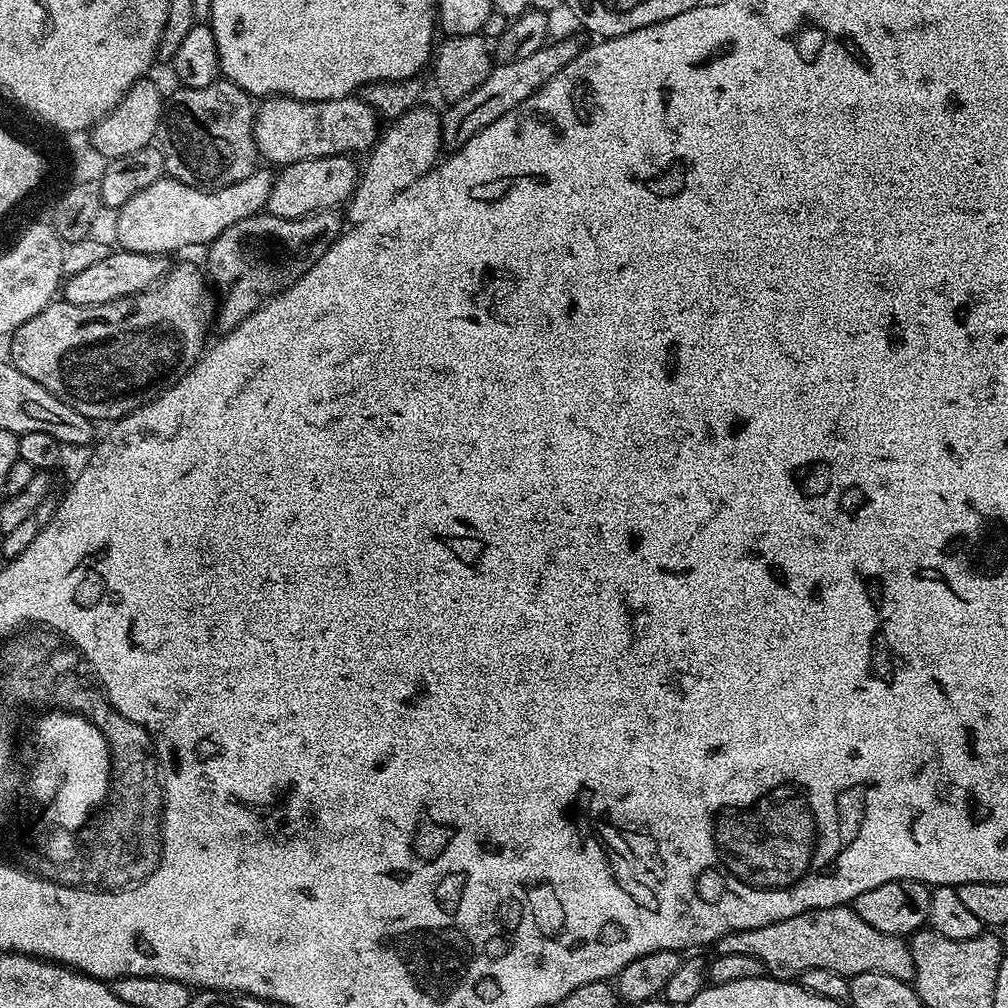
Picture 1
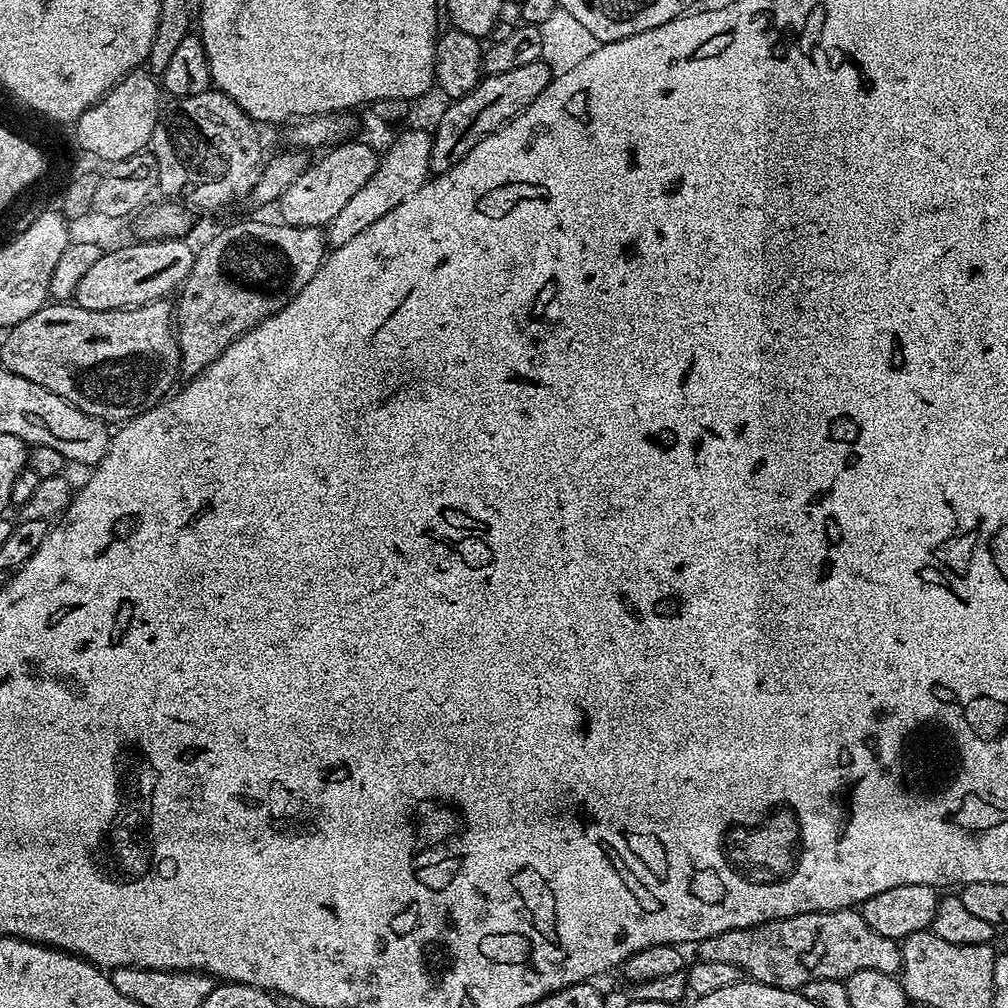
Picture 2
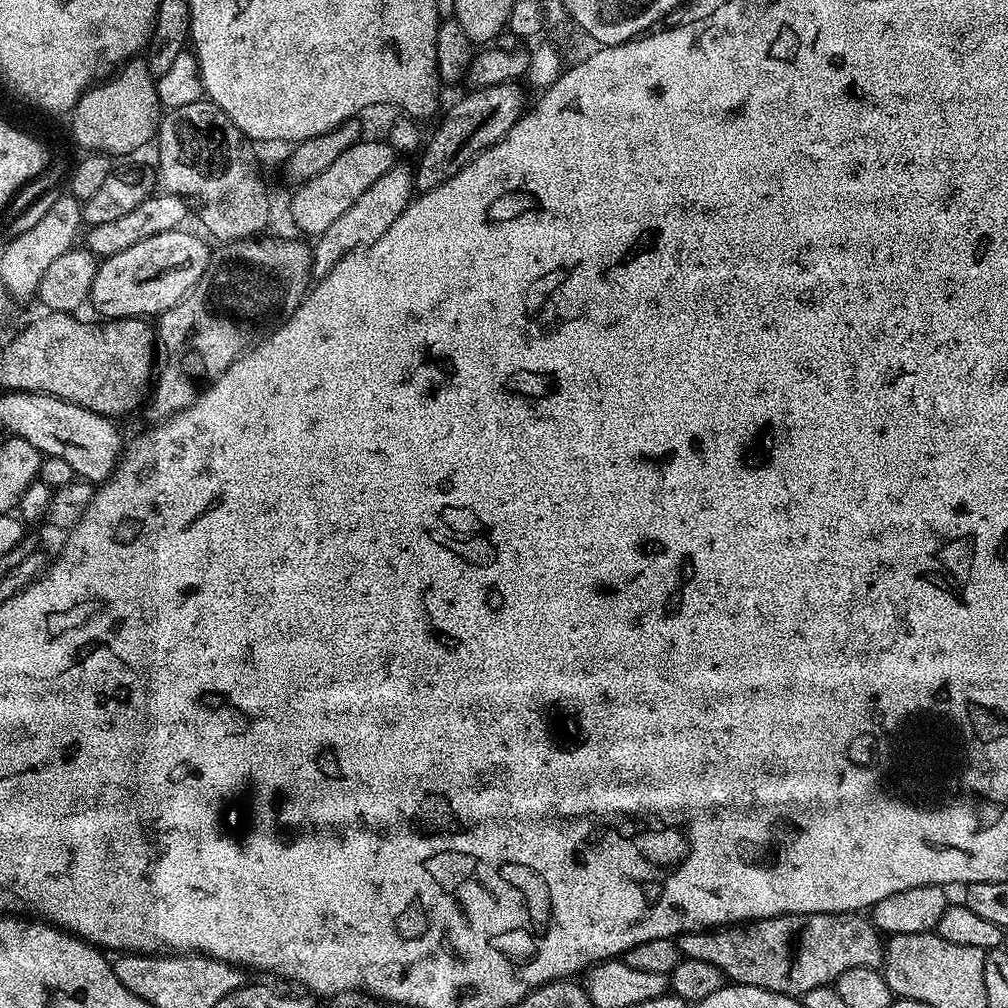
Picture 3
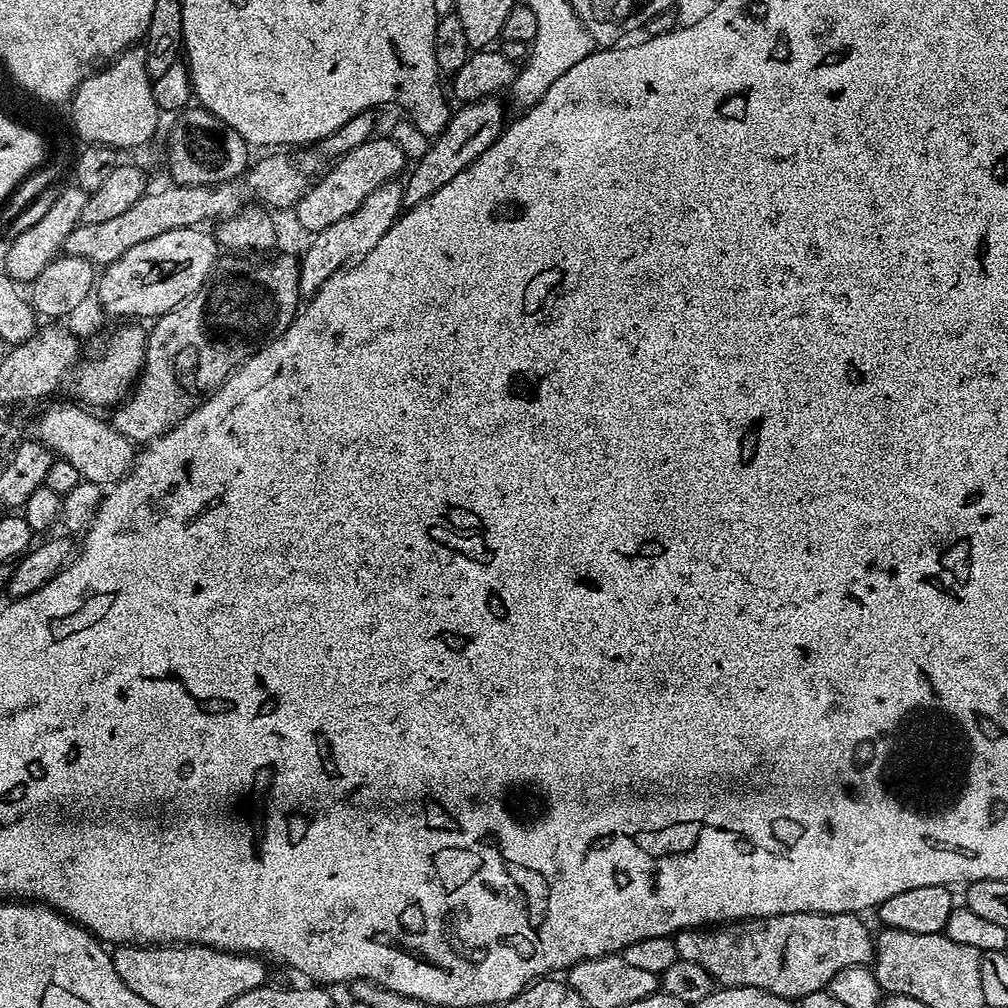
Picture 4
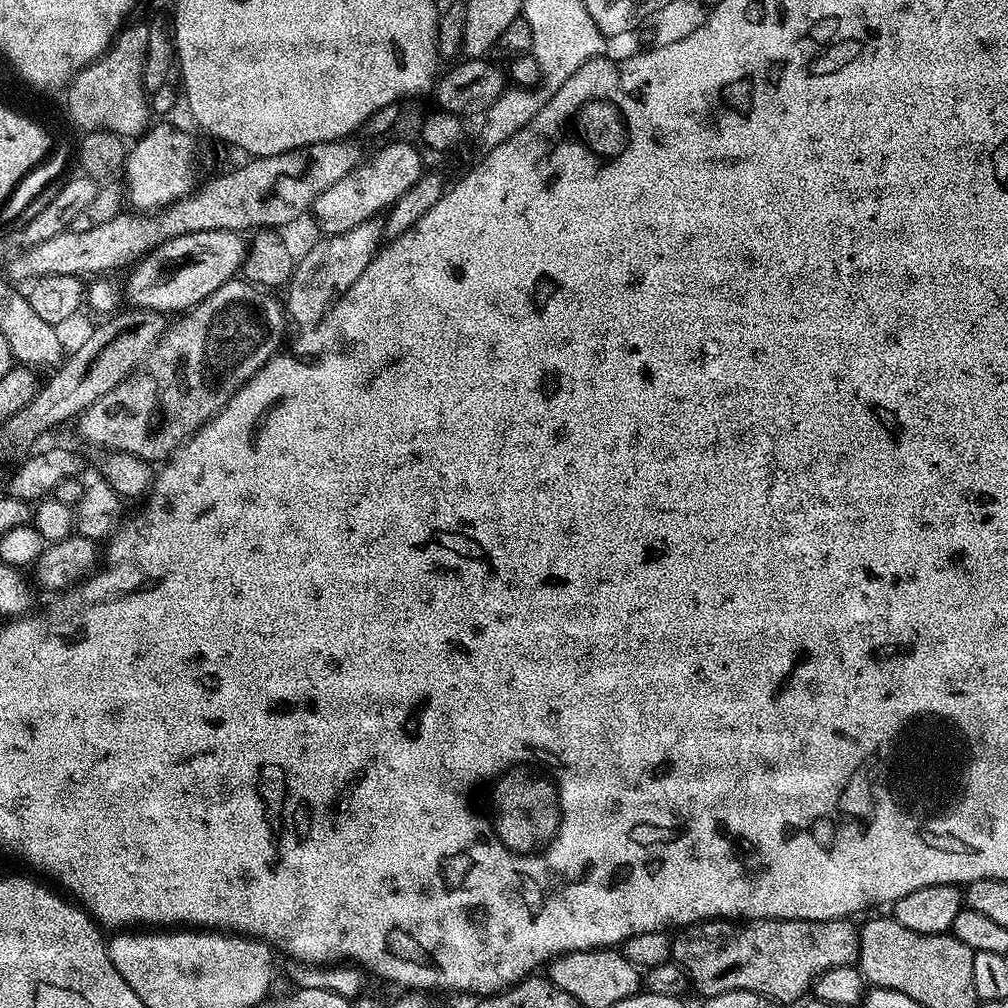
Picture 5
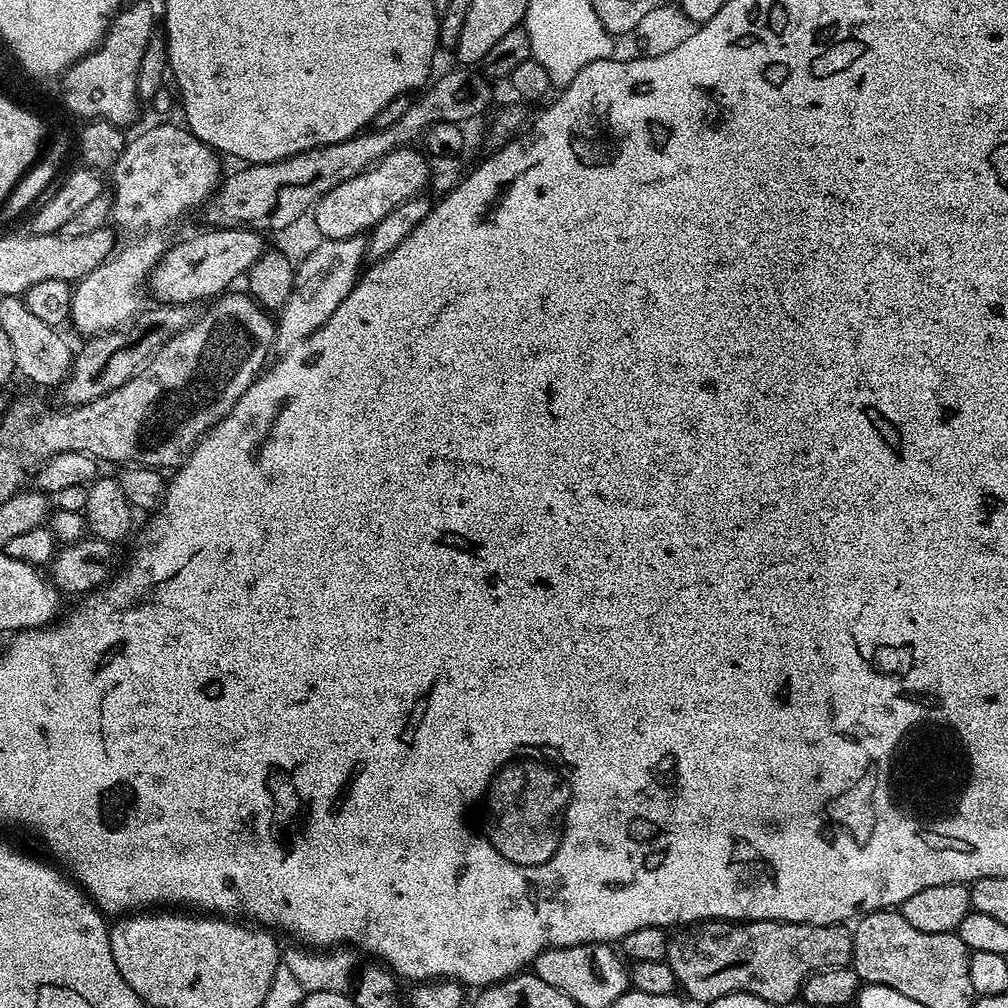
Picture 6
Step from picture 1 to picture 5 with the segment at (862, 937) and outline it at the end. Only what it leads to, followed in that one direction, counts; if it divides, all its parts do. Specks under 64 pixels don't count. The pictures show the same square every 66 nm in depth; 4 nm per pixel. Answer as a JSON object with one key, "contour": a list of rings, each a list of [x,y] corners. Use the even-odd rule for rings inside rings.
{"contour":[[[723,918],[718,920],[705,920],[699,924],[689,924],[672,936],[672,960],[681,964],[688,972],[691,985],[701,992],[701,997],[717,996],[723,992],[756,992],[759,996],[766,996],[770,1000],[779,1000],[781,1005],[788,1006],[791,1000],[805,999],[804,991],[811,989],[826,970],[834,970],[838,966],[855,965],[860,954],[860,933],[857,925],[852,925],[851,919],[842,920],[750,920],[736,923]]]}

